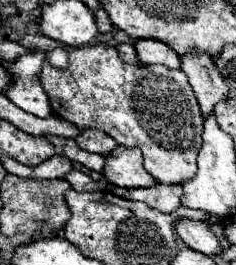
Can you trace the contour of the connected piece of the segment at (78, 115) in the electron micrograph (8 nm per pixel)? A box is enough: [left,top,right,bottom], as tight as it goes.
[41,44,203,184]

